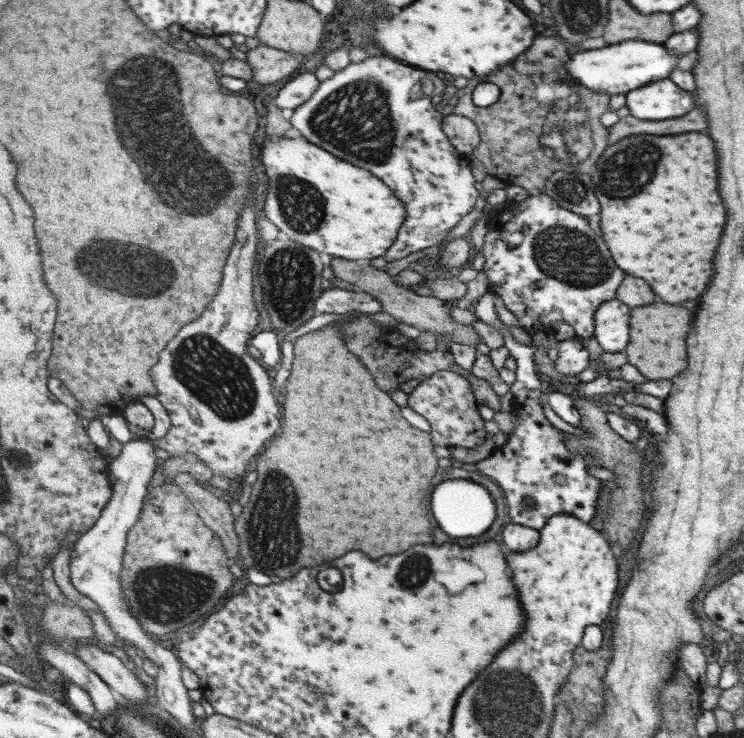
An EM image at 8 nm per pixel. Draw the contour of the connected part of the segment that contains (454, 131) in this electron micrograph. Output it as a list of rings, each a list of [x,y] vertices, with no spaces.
[[[453,112],[444,119],[444,130],[450,136],[454,146],[470,156],[482,144],[482,133],[478,123],[472,117]]]

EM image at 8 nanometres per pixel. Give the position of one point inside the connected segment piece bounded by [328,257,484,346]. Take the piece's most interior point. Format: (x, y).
(431, 314)

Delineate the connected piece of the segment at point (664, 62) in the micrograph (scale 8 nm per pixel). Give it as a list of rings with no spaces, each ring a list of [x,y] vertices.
[[[625,40],[602,48],[586,49],[585,51],[574,49],[574,55],[566,63],[566,68],[570,72],[569,78],[578,85],[591,92],[611,96],[626,95],[630,91],[645,87],[650,82],[669,79],[672,69],[694,72],[696,62],[698,62],[698,58],[694,56],[694,51],[676,58],[664,48],[663,44],[644,42],[644,40]]]

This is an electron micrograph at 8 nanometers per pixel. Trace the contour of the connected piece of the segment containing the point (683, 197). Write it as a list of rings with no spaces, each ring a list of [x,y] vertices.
[[[700,132],[678,136],[634,134],[608,145],[590,175],[595,195],[602,204],[602,236],[606,236],[606,244],[610,244],[610,252],[614,252],[618,266],[626,268],[632,276],[644,278],[656,296],[668,304],[698,298],[710,282],[714,250],[726,222],[726,212],[716,190],[712,140]]]

